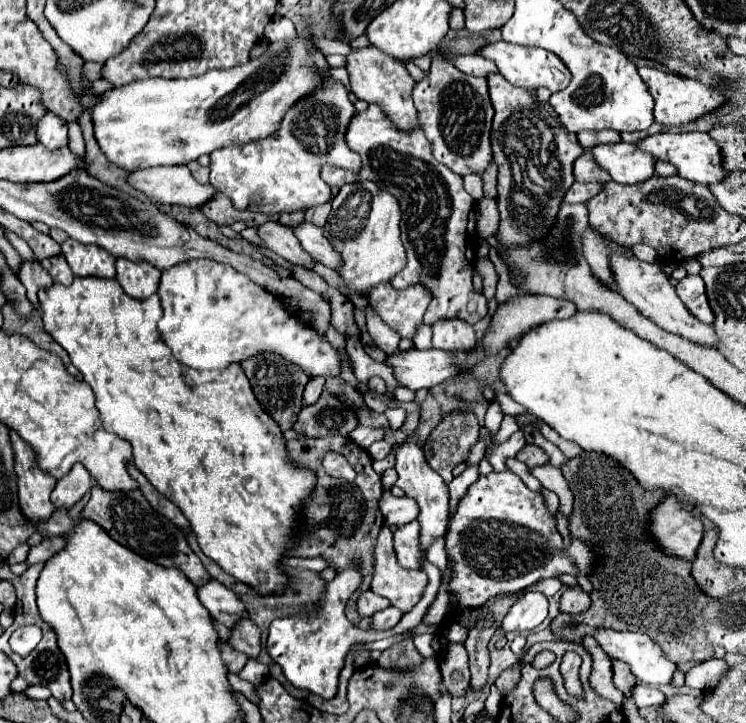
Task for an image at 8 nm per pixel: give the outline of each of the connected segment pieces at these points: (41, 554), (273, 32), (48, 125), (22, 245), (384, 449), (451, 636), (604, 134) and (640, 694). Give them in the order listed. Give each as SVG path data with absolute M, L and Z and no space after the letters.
M61 535L51 537L51 539L47 539L47 541L31 547L29 557L27 557L27 563L29 563L29 565L39 563L39 561L45 563L45 561L51 559L51 555L55 555L55 551L59 551L59 549L63 549L63 537L61 537Z
M275 15L275 19L271 19L271 23L267 23L265 27L265 37L269 41L293 41L295 35L297 35L295 25L287 17Z
M47 111L43 115L43 119L39 119L37 141L49 149L65 147L67 145L67 123L63 119L59 119L55 113Z
M5 229L5 237L9 239L9 243L17 249L17 253L19 253L23 259L27 259L27 261L37 261L37 257L35 257L33 251L29 249L29 245L27 245L19 235L15 235L15 233L11 233L11 231Z
M377 441L377 443L373 443L373 445L369 447L369 455L371 455L373 459L379 459L379 457L387 457L387 455L393 451L393 447L395 447L395 443Z
M451 623L449 627L447 627L447 639L449 639L449 643L465 643L465 639L467 639L467 629L463 627L463 625L459 625L459 623Z
M603 129L603 131L581 131L577 133L579 145L583 149L591 149L597 145L607 145L607 143L619 143L621 141L621 133L611 131L611 129Z
M637 685L633 691L633 699L639 707L657 707L665 701L665 695L661 691L649 691L645 685Z

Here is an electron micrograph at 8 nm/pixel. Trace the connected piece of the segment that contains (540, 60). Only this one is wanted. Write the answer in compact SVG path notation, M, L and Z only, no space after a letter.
M499 41L499 43L485 45L477 53L495 61L499 73L509 83L513 83L515 87L523 87L523 89L529 89L529 91L535 91L539 87L547 87L555 93L555 91L561 91L563 87L567 87L567 83L571 81L571 73L567 71L567 65L555 53L539 49L539 47L523 47L523 45L513 45L513 43L507 43L507 41Z

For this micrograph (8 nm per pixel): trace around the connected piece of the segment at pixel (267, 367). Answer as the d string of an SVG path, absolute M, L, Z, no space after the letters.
M261 353L253 359L247 359L241 363L241 367L253 387L257 401L277 421L281 431L289 431L295 425L299 411L303 409L301 395L303 395L303 389L305 389L309 377L299 367L295 367L293 363L287 363L285 359L281 359L279 355L273 355L273 353Z

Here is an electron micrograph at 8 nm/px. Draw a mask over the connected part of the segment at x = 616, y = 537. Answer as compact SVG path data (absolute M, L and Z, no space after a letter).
M583 451L583 455L577 455L575 459L567 459L561 465L561 471L563 471L563 477L569 481L569 489L575 497L573 511L569 517L569 531L575 537L593 545L595 551L601 555L601 561L595 573L589 577L593 583L591 609L579 615L559 613L559 617L551 623L551 631L567 641L581 639L583 635L593 635L595 627L605 627L605 629L611 627L615 631L641 631L641 633L647 633L653 641L657 641L663 653L673 663L683 663L683 661L701 663L711 659L715 647L721 645L713 645L711 641L707 641L701 613L707 607L707 603L711 603L713 599L709 595L703 595L703 591L699 591L699 585L691 575L691 565L661 553L659 547L649 539L645 531L649 511L663 499L665 493L643 491L643 487L639 487L637 479L625 467L619 467L615 459L607 455L599 455L595 451Z

